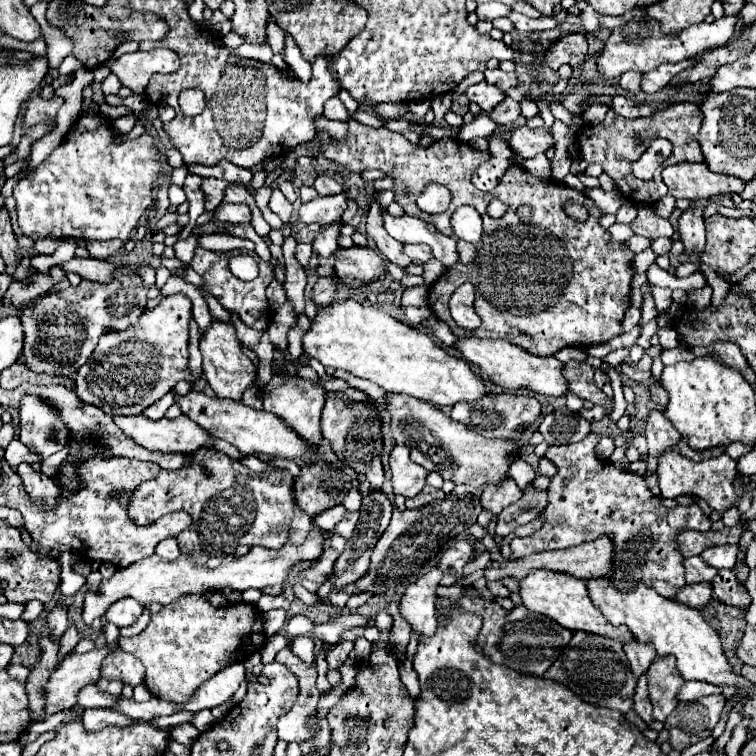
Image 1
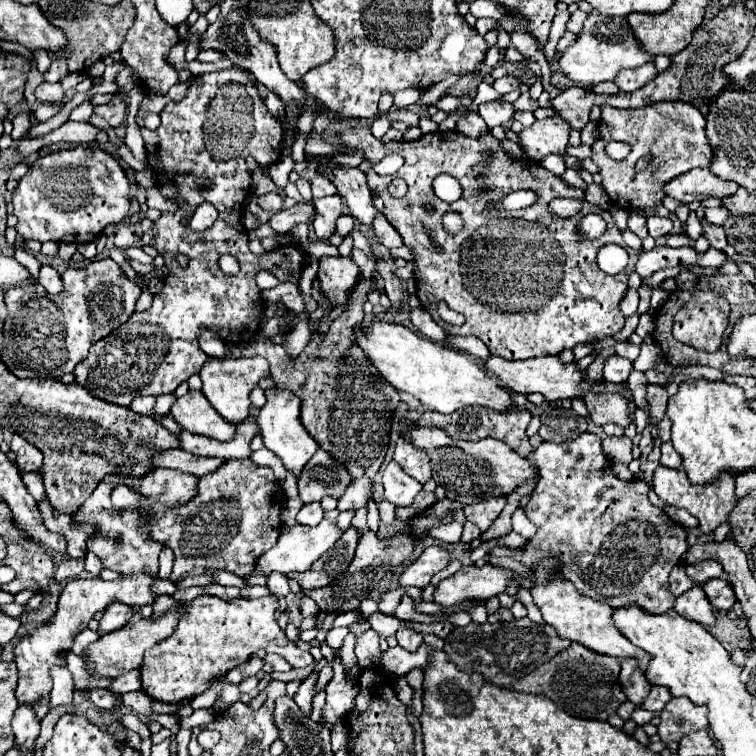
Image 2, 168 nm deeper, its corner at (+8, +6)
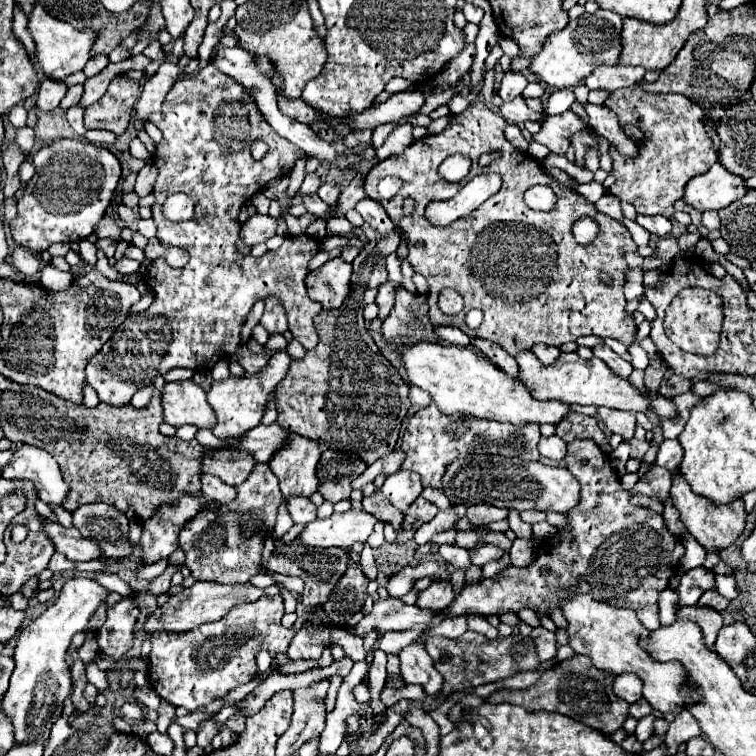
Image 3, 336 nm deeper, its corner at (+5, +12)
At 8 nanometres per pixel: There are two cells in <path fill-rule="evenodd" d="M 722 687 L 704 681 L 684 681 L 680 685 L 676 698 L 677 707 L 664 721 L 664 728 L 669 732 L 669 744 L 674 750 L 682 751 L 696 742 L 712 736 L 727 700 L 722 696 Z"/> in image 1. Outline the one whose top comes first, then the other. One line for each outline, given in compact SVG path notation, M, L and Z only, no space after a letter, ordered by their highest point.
M684 681L680 685L676 698L679 702L694 701L706 695L721 693L722 687L708 684L704 681Z
M722 693L679 702L663 723L669 732L670 746L674 750L682 751L712 736L712 730L716 728L726 702Z

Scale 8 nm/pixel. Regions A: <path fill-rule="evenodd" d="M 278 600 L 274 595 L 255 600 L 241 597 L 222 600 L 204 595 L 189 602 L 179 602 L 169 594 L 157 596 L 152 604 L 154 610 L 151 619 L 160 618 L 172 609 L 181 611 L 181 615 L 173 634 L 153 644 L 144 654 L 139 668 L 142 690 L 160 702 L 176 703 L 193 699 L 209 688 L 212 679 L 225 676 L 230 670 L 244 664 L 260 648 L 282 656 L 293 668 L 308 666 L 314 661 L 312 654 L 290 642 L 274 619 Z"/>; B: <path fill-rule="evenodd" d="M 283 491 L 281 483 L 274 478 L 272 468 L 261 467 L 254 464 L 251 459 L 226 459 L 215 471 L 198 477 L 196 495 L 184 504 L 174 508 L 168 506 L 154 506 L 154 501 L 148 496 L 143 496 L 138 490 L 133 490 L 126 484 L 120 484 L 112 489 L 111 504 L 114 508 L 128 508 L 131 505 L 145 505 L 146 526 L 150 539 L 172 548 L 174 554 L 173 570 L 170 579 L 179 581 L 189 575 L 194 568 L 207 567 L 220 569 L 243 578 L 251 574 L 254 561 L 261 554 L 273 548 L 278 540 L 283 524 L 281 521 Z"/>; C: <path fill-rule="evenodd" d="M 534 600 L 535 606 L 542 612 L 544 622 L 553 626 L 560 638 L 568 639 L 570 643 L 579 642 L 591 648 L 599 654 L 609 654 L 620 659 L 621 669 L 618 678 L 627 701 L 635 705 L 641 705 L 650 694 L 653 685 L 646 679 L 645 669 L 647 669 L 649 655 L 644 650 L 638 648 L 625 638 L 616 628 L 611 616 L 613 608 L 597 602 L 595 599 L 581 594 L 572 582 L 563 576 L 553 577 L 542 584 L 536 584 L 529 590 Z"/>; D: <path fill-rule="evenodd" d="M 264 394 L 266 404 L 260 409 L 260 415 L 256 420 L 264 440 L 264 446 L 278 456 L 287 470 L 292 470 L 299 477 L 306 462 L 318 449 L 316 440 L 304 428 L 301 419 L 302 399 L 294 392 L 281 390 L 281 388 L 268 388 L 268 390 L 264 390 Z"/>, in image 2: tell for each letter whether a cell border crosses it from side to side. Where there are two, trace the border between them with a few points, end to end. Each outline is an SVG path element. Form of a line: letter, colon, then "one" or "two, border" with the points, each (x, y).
A: one
B: one
C: two, border (620, 659), (626, 656), (633, 656), (644, 671)
D: one

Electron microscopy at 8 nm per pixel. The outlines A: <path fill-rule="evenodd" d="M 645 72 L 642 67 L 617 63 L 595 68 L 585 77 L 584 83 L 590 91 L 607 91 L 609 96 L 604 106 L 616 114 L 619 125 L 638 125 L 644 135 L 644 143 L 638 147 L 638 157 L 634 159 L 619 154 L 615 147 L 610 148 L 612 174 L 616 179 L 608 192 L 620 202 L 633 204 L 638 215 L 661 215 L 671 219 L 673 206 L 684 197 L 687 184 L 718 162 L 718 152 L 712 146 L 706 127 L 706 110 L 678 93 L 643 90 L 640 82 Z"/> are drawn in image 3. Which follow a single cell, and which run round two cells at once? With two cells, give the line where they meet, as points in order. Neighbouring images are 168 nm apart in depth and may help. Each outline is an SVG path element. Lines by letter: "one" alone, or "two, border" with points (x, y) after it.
A: two, border (639, 84), (635, 83), (614, 89), (609, 93)

